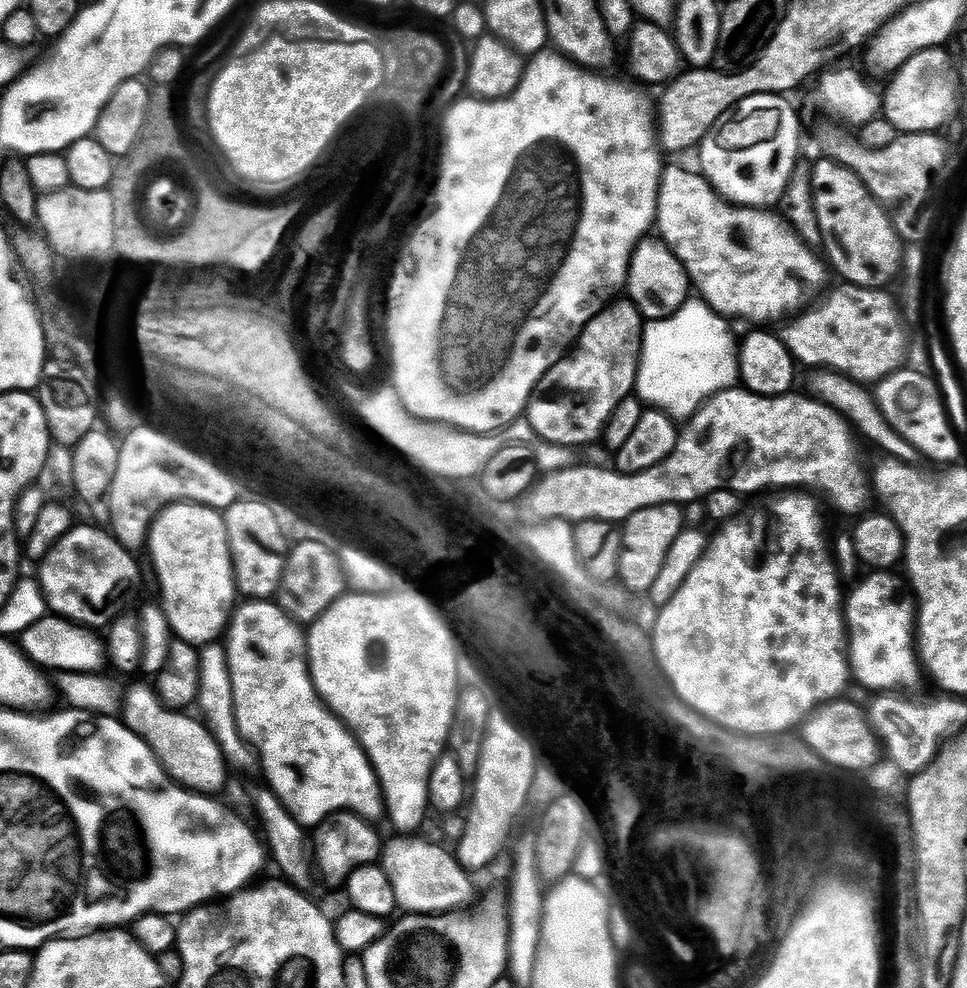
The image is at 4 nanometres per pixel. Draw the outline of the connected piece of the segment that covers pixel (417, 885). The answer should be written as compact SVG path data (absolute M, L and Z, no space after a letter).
M396 838L383 845L382 867L393 887L397 909L408 914L430 916L454 912L465 907L472 896L473 877L465 872L447 847L439 848L420 838Z

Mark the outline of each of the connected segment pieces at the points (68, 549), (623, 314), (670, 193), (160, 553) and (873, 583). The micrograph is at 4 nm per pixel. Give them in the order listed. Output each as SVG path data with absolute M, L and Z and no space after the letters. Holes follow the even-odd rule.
M73 526L70 531L60 539L57 544L39 561L38 579L40 589L44 591L44 597L48 599L48 607L55 615L72 620L75 624L83 624L85 628L93 630L107 629L112 621L129 611L128 603L136 596L136 587L140 584L140 568L132 564L129 549L120 545L111 531L103 532L100 528L80 528ZM100 560L108 560L100 568Z
M627 298L617 299L603 308L585 326L574 351L558 361L538 382L526 409L527 427L537 437L540 435L564 448L592 444L595 440L597 443L619 403L633 395L645 327L644 317Z
M668 166L660 178L660 197L656 203L659 235L682 262L689 281L695 291L697 288L701 292L697 293L704 303L725 318L737 316L740 320L753 320L756 326L768 326L771 320L783 321L789 314L807 309L821 295L825 261L821 257L820 261L812 253L815 251L788 225L783 215L776 213L775 216L774 213L772 210L746 208L725 200L696 170L687 172L684 168Z
M177 502L161 512L160 517L152 523L150 549L152 548L152 564L160 579L159 599L168 625L179 639L181 636L188 644L203 646L217 643L229 627L238 604L236 571L232 569L232 551L226 538L223 515L204 504L188 503L192 502Z
M888 570L873 571L871 574L868 574L868 577L866 577L852 593L849 591L846 596L846 627L848 630L848 639L850 641L850 668L854 673L855 679L857 676L866 687L873 688L873 693L876 694L888 694L893 690L904 690L900 688L906 687L907 684L916 684L919 682L920 676L922 677L922 664L918 659L917 645L914 643L914 629L918 624L918 608L914 603L913 597L910 595L909 589L907 587L904 587L905 589L900 588L899 578L892 575L896 574Z

